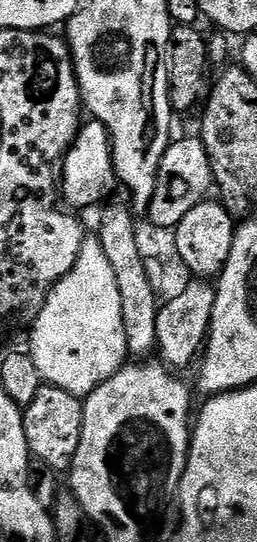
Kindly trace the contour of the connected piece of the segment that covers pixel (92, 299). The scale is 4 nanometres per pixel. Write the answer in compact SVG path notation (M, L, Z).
M85 237L74 268L70 268L68 275L61 278L49 292L48 299L44 301L40 315L31 323L30 330L30 353L34 364L38 364L41 379L47 385L57 386L71 394L86 396L125 365L129 352L126 332L122 328L122 296L118 296L118 280L114 280L114 268L110 268L110 260L106 260L106 252L102 252L99 237Z

